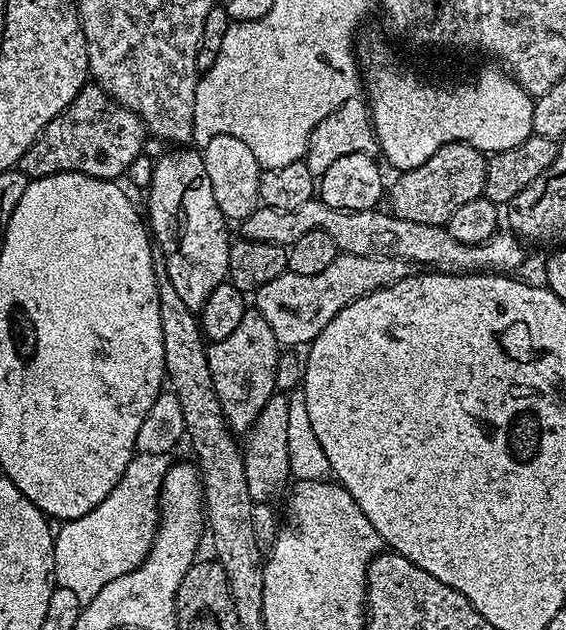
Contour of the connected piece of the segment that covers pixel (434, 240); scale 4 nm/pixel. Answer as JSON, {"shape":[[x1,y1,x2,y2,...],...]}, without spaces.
{"shape":[[314,197,299,205,299,209,271,209,258,205,246,219,240,220,240,234,251,241,263,241,267,245,279,245,288,248,289,244,299,241,303,233,326,231,335,241,338,252,355,253,361,257,399,257,406,259,410,265,423,263,433,265,435,269,445,271,498,271,513,273,516,267,525,263,526,244,508,229,498,230,486,243,479,245,463,245,451,237,448,226,423,225,419,221,396,219,385,209,371,211,348,211,347,209,331,209,321,200]]}

